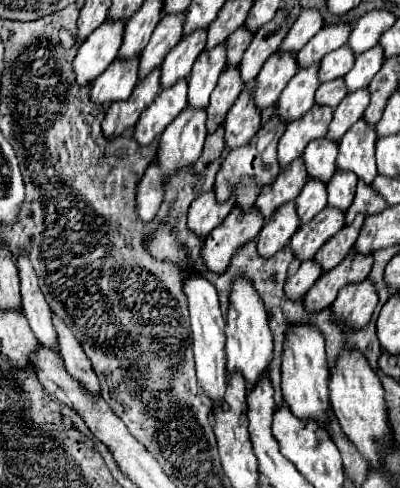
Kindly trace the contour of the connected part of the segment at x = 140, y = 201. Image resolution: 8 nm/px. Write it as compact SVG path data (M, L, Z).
M185 108L173 124L169 124L165 128L165 132L159 136L159 148L157 148L157 156L155 160L147 166L143 178L137 182L137 192L135 192L135 208L137 208L137 216L141 218L143 224L149 224L157 212L159 206L163 202L163 194L165 194L165 180L173 174L177 174L181 168L191 168L195 164L195 160L201 156L203 150L203 142L207 138L207 130L205 130L205 110L193 110L193 108Z

